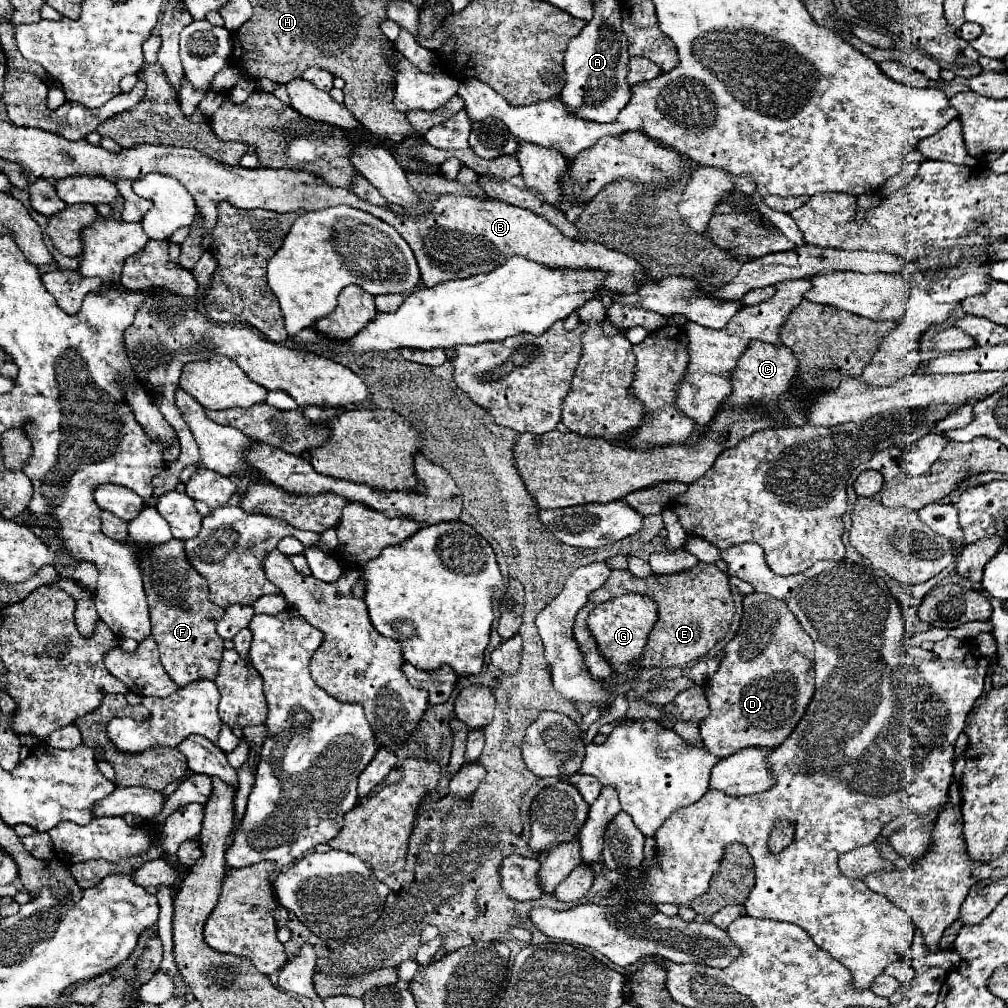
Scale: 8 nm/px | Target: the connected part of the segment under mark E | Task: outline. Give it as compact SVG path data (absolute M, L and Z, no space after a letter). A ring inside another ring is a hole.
M698 562L694 568L684 572L660 574L660 576L652 574L648 578L638 578L628 570L612 570L610 578L598 590L594 590L586 606L578 610L573 629L588 674L598 682L610 678L612 670L610 666L606 668L606 660L602 660L600 652L597 652L597 644L587 627L587 617L590 610L594 610L598 604L628 592L638 592L658 602L658 622L650 632L648 646L644 650L644 660L634 662L643 669L690 664L700 656L704 656L708 650L718 650L721 647L720 640L724 643L724 636L727 638L730 634L730 624L734 618L734 600L728 588L728 576L716 564Z

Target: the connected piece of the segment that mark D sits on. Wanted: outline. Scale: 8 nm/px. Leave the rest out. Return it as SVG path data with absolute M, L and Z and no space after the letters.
M758 594L744 598L744 614L738 634L728 642L726 656L718 672L704 684L706 698L710 702L710 716L700 724L700 736L710 754L726 758L740 748L780 746L792 732L792 728L804 716L814 694L814 644L802 630L796 616L788 606L770 594Z

